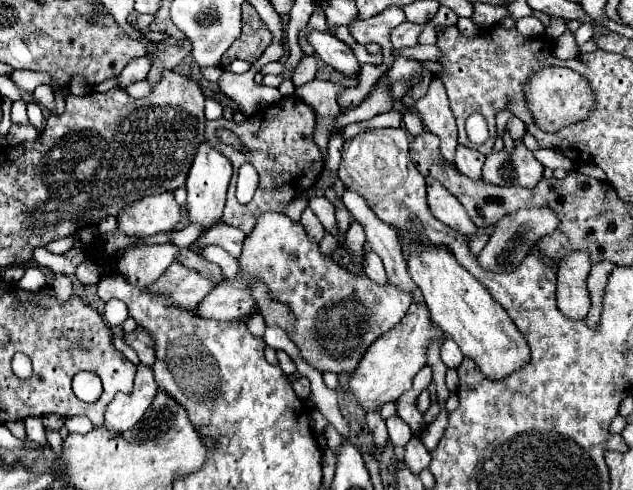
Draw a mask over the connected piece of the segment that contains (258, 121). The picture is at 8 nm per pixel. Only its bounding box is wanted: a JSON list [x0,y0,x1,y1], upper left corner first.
[205,96,321,232]

